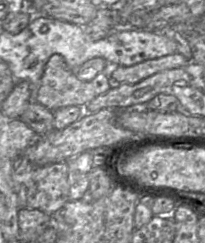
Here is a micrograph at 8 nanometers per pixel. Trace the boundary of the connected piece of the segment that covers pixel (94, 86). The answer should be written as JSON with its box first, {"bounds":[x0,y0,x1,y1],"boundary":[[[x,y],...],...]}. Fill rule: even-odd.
{"bounds":[35,54,113,111],"boundary":[[[54,54],[45,65],[35,101],[50,111],[69,106],[84,107],[113,85],[109,72],[101,72],[90,81],[79,80],[64,58]]]}

